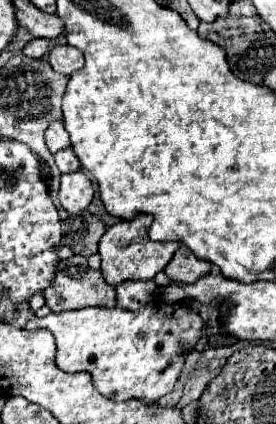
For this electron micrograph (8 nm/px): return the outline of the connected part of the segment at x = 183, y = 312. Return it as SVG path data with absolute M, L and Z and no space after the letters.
M152 300L138 312L116 306L50 312L44 318L30 320L26 328L48 328L56 338L58 368L64 372L90 372L96 390L106 398L116 402L130 398L158 402L160 396L172 392L188 354L200 338L204 322L190 306Z

